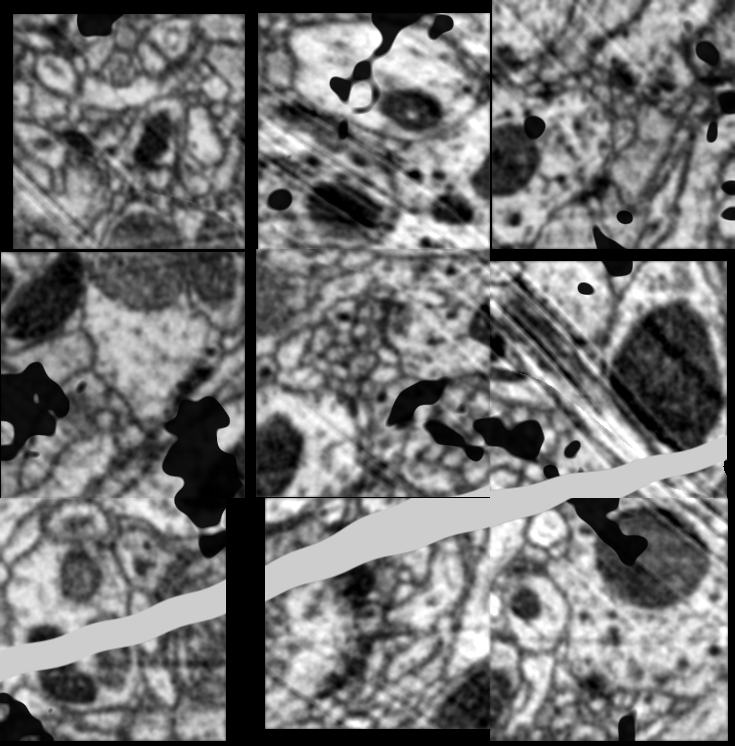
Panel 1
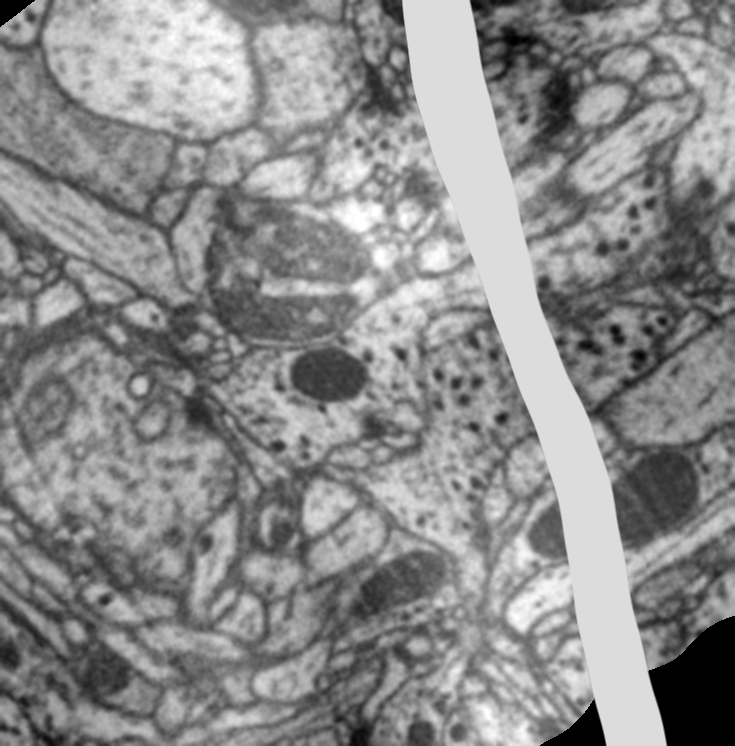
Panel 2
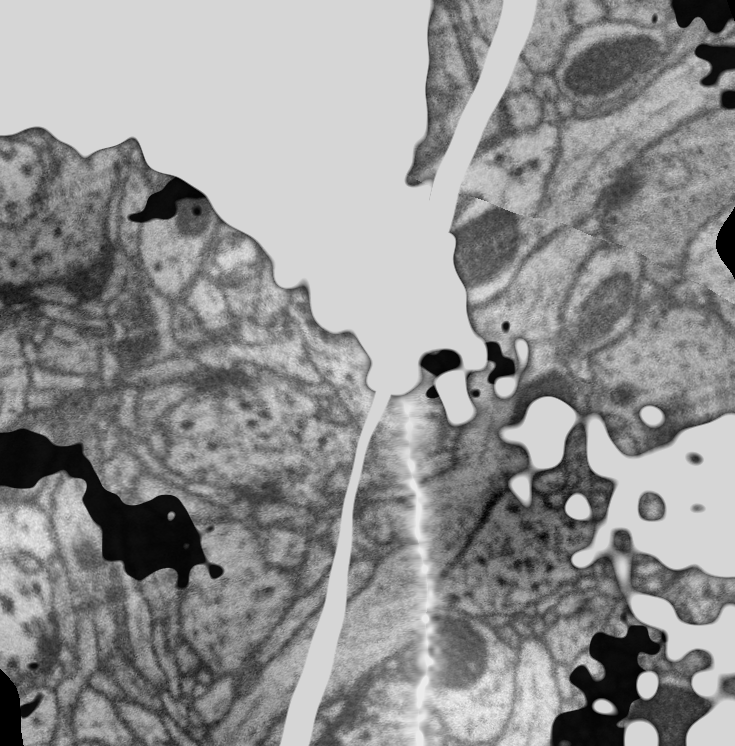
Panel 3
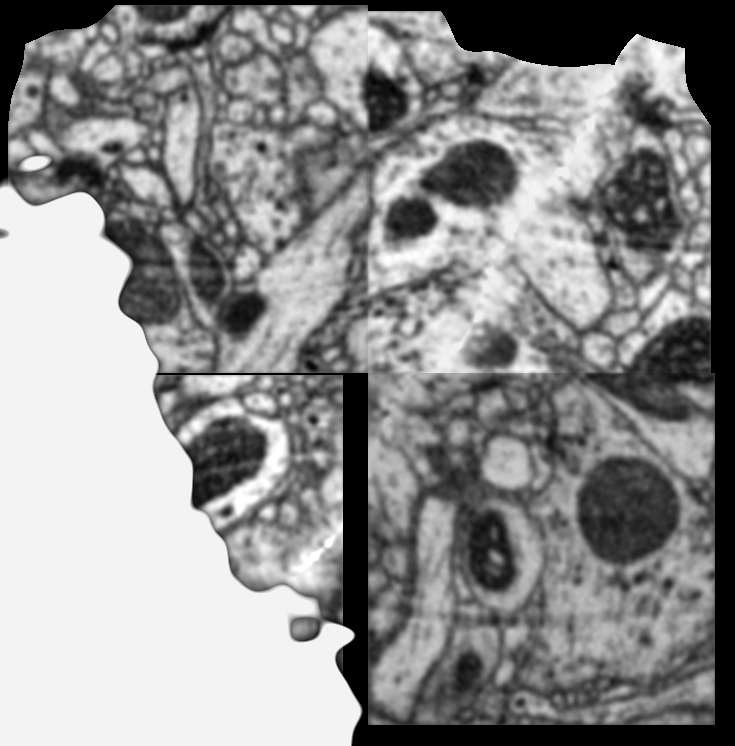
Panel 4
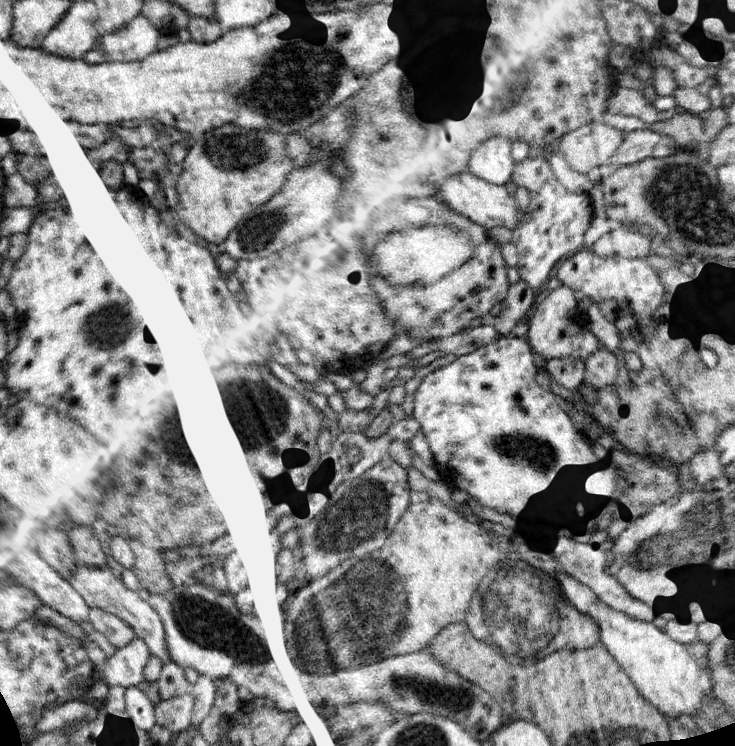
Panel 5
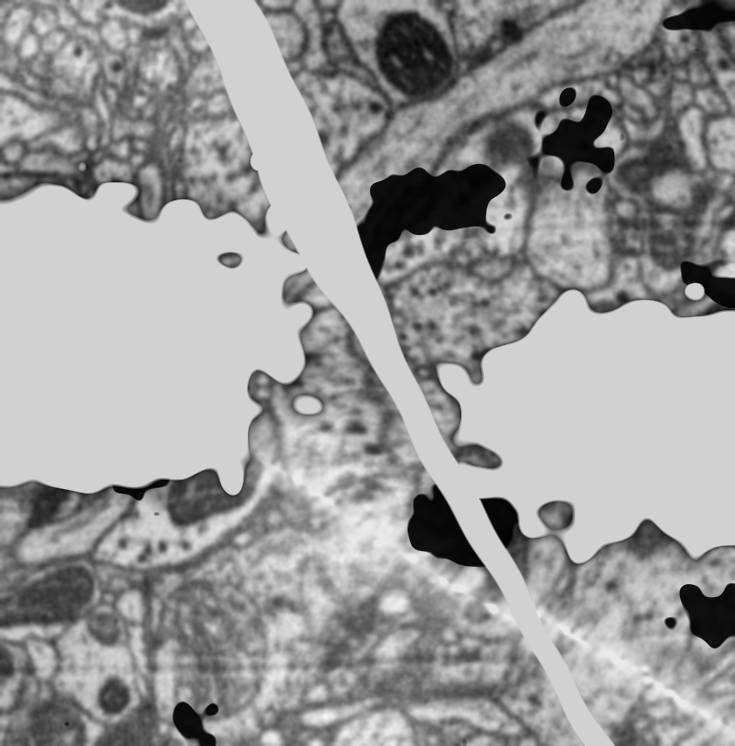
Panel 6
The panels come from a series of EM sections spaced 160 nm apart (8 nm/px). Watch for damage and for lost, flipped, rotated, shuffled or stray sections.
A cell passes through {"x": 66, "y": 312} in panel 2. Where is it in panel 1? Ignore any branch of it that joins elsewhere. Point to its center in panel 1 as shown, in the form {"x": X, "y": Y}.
{"x": 159, "y": 681}

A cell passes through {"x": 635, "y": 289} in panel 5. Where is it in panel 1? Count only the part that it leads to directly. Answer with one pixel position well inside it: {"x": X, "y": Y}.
{"x": 435, "y": 599}

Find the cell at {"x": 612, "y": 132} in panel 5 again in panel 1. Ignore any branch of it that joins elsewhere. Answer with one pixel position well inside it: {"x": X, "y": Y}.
{"x": 537, "y": 611}

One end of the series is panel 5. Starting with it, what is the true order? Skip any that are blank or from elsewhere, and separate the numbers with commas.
5, 1, 4, 6, 3, 2

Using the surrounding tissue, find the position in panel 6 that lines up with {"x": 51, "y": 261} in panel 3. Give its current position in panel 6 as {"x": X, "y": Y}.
{"x": 656, "y": 563}

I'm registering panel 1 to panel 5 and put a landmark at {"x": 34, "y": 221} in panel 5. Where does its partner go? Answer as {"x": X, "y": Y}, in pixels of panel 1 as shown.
{"x": 611, "y": 111}

